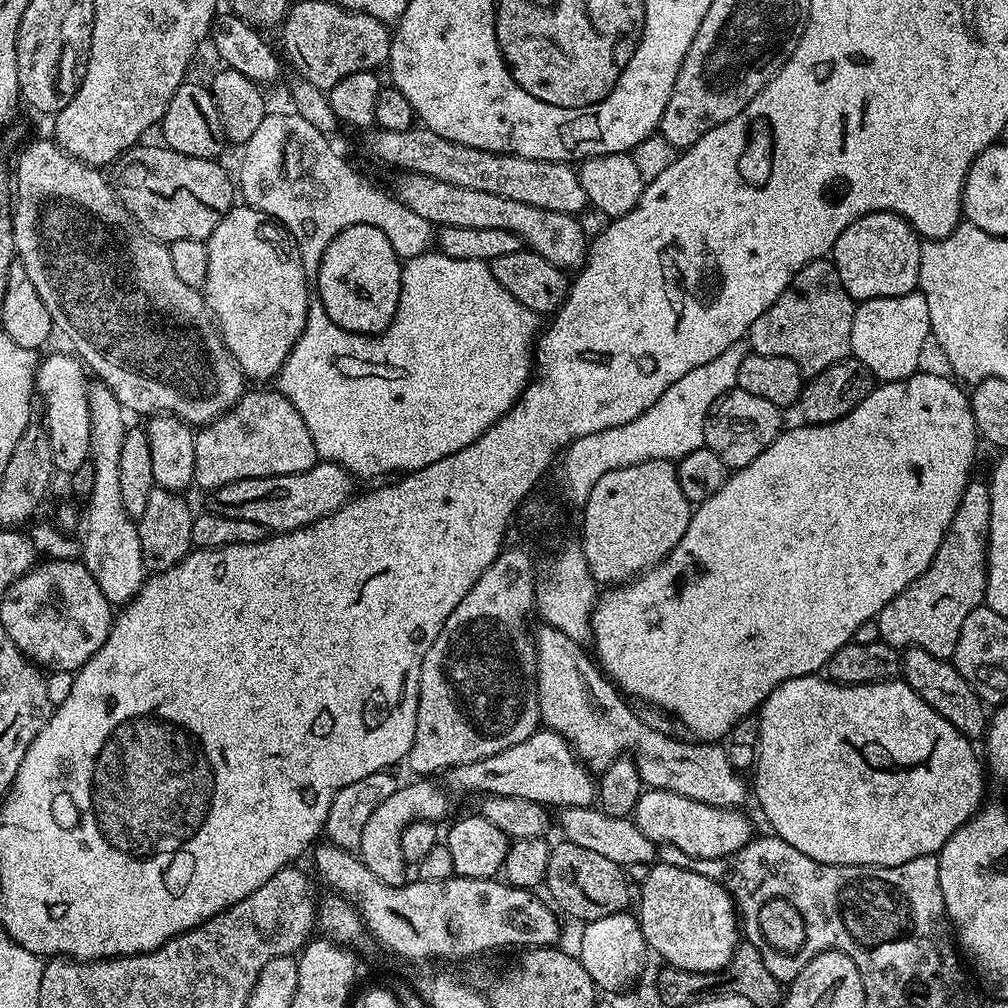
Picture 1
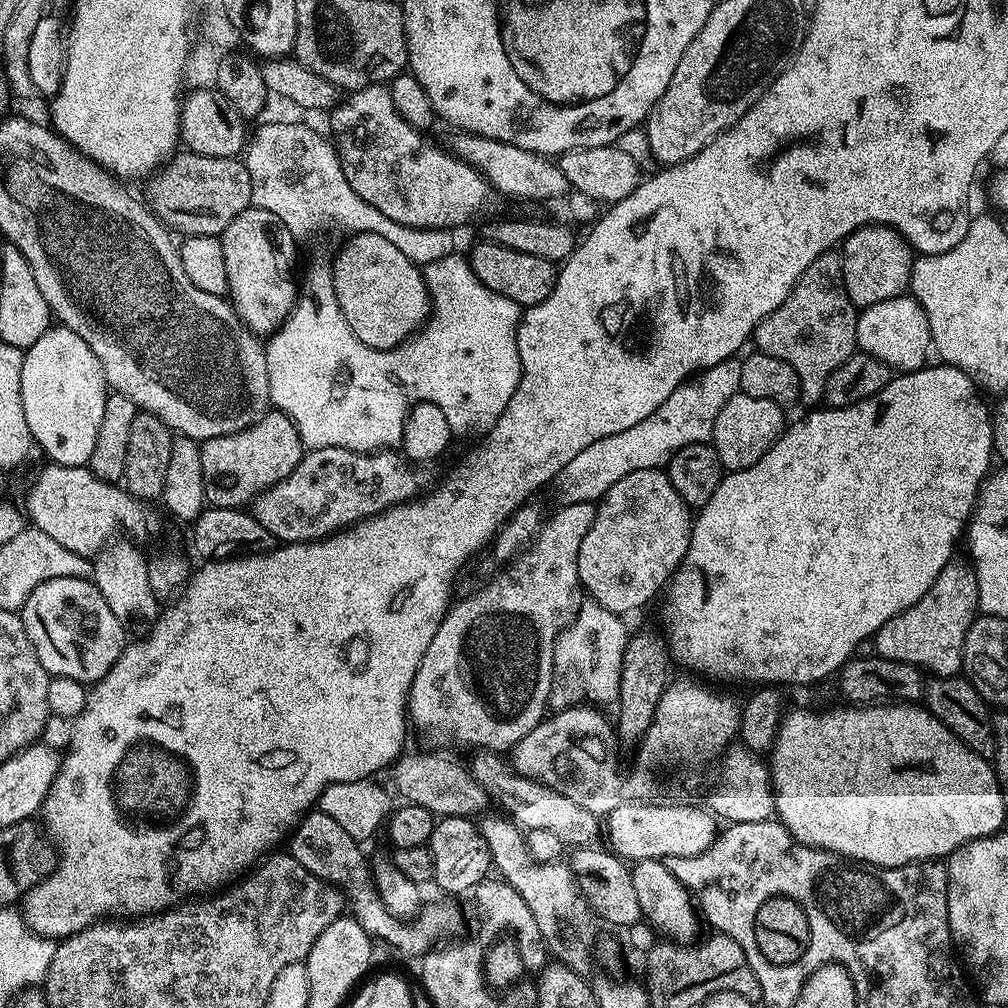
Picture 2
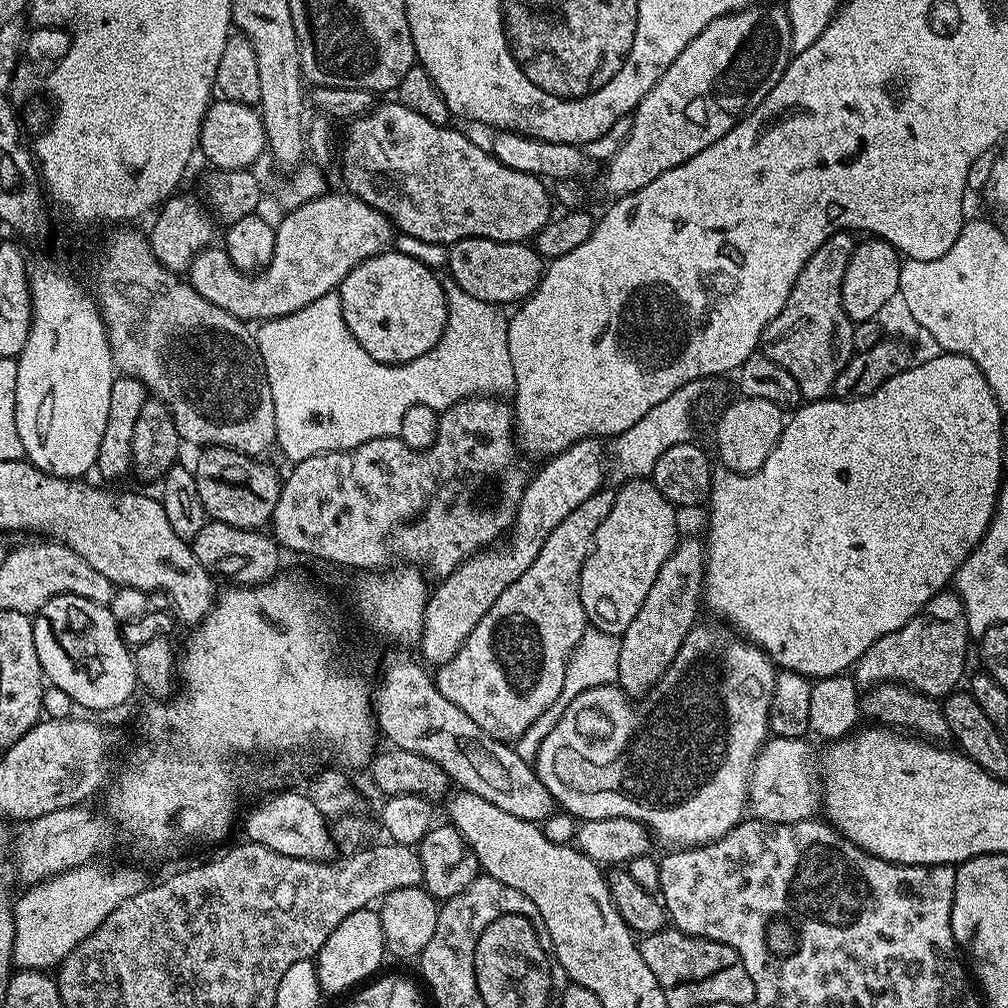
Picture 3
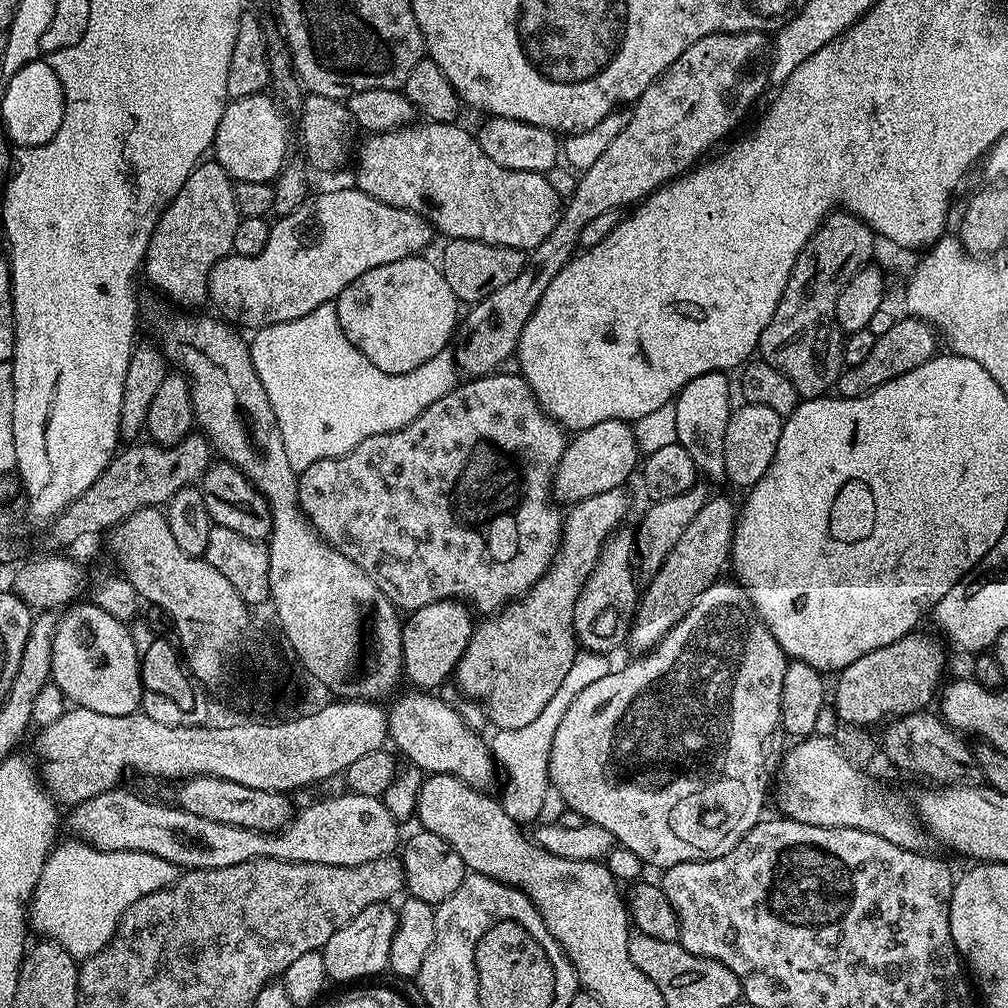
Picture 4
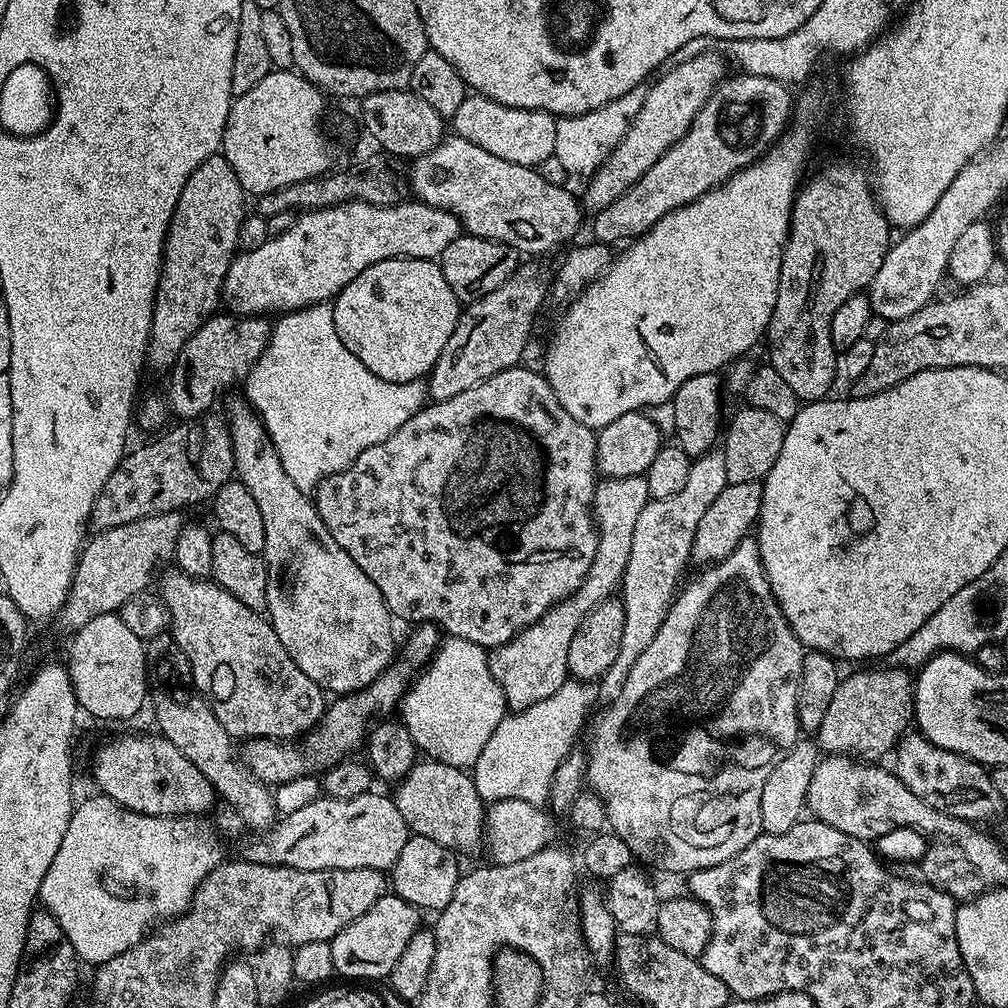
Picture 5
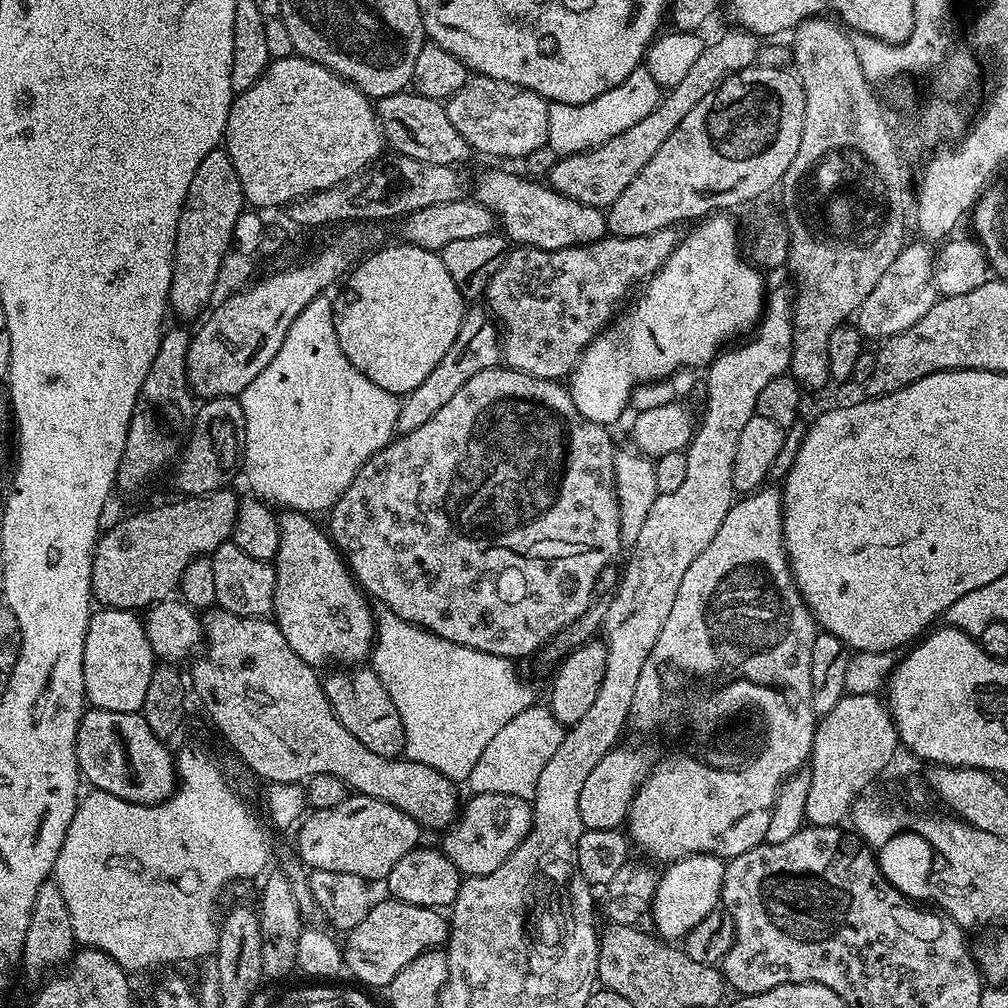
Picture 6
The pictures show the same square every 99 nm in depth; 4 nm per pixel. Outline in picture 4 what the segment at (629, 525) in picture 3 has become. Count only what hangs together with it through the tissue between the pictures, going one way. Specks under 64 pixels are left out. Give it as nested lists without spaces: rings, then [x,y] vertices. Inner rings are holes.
[[[617,530],[609,536],[574,606],[576,639],[579,647],[586,652],[612,654],[615,648],[623,649],[628,639],[632,619],[635,617],[638,601],[637,573],[634,571],[636,546],[633,533],[624,531]],[[632,568],[634,573],[632,573]]]

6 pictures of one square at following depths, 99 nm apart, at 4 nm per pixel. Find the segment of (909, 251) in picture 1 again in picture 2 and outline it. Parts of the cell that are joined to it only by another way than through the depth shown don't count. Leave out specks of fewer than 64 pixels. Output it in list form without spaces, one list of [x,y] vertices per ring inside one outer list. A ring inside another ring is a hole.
[[[868,224],[865,228],[854,230],[842,241],[842,255],[840,258],[840,275],[844,278],[844,289],[850,302],[857,309],[863,310],[874,303],[886,302],[896,296],[905,295],[912,282],[912,261],[914,250],[908,245],[902,234],[898,234],[885,224]]]

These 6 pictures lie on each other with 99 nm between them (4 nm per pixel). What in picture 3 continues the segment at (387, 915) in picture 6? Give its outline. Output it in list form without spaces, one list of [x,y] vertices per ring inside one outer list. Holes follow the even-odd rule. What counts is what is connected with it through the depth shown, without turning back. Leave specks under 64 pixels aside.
[[[372,906],[354,910],[354,914],[338,922],[338,930],[334,930],[330,938],[326,938],[326,942],[314,957],[321,993],[344,992],[347,988],[355,989],[363,985],[380,972],[378,970],[383,960],[386,960],[386,949],[379,911]]]

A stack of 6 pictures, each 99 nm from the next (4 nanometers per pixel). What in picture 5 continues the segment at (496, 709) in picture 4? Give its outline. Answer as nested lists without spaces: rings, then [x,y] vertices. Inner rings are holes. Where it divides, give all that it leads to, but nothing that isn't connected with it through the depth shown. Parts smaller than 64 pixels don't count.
[[[644,476],[601,479],[596,485],[596,496],[592,499],[592,514],[596,521],[596,553],[588,571],[588,577],[573,596],[567,596],[551,608],[538,622],[522,630],[510,642],[488,652],[490,674],[502,686],[505,705],[513,713],[526,710],[542,698],[550,698],[558,686],[562,686],[568,675],[568,651],[570,638],[578,626],[589,616],[598,604],[609,599],[624,579],[626,562],[630,562],[630,545],[634,539],[634,526],[638,514],[647,506],[650,497]]]

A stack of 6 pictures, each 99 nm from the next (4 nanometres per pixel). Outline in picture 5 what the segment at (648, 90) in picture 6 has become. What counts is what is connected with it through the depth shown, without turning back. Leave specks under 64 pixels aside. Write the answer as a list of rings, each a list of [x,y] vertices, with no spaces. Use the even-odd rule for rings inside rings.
[[[643,87],[622,94],[622,98],[614,98],[614,102],[606,102],[606,106],[598,106],[598,110],[590,110],[581,116],[562,116],[556,121],[554,134],[554,156],[562,167],[567,170],[569,177],[591,177],[610,158],[610,154],[622,142],[628,129],[628,123],[634,122],[638,110],[642,110],[645,89]]]

